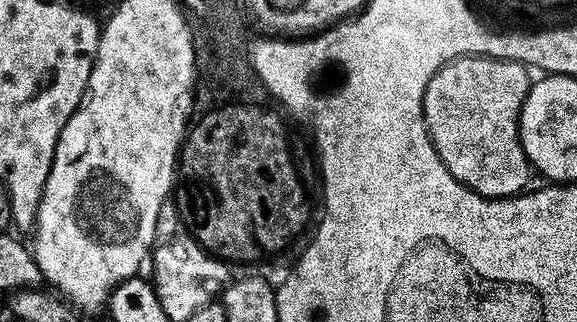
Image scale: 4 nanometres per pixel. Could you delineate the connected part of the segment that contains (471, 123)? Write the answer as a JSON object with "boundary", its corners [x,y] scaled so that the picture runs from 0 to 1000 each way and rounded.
{"boundary":[[[795,174],[759,217],[737,276],[733,370],[766,506],[789,559],[846,618],[901,602],[924,543],[899,419],[901,345],[924,255],[917,230],[906,196]]]}

